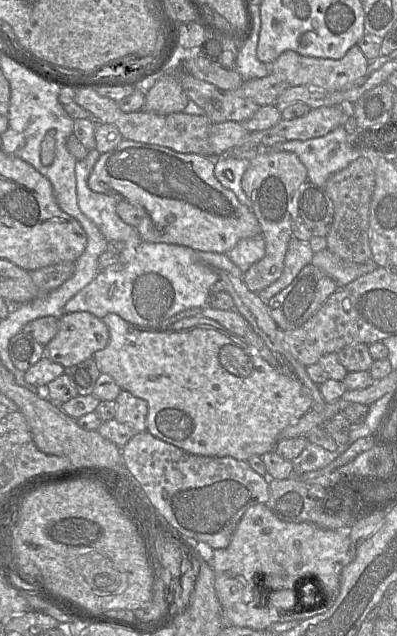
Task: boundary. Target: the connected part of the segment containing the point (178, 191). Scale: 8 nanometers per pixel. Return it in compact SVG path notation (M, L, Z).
M123 139L114 149L99 155L87 184L94 192L126 200L134 205L142 217L135 228L144 241L227 254L240 240L260 235L261 228L252 210L240 203L236 195L216 179L214 166L214 158Z

